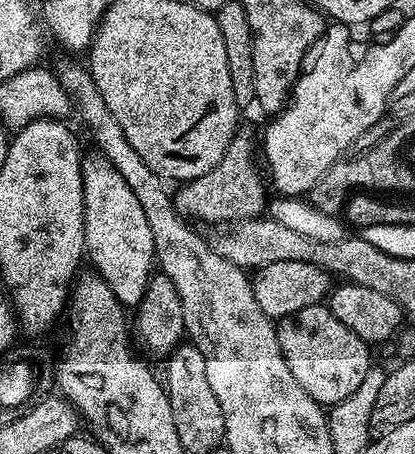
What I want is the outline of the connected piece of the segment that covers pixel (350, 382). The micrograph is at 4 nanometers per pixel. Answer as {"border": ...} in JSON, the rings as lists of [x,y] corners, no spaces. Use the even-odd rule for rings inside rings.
{"border":[[[324,303],[307,306],[302,312],[285,317],[277,324],[277,337],[283,358],[287,366],[291,366],[291,374],[295,374],[295,382],[299,382],[299,386],[303,386],[303,390],[307,390],[307,394],[311,394],[317,404],[332,406],[343,402],[343,398],[347,398],[347,394],[355,394],[355,389],[363,383],[363,378],[367,378],[367,370],[371,367],[370,345],[351,334],[351,330],[347,330],[347,326],[343,326],[343,322],[339,322],[339,318],[335,318],[335,314],[331,314]]]}

